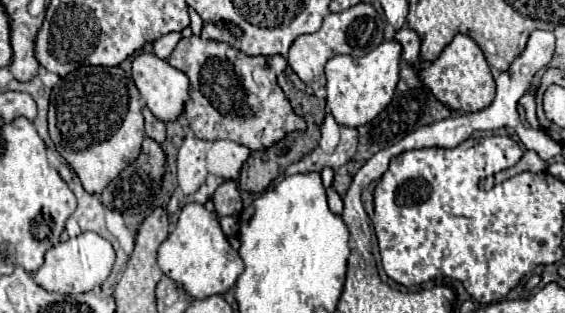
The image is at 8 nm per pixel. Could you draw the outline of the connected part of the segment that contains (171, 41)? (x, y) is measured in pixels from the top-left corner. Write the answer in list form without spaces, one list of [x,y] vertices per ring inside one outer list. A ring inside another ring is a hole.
[[[167,33],[167,35],[163,35],[161,39],[157,39],[157,41],[153,43],[153,53],[155,53],[159,59],[167,59],[167,57],[173,53],[175,45],[179,43],[179,39],[181,39],[181,33]]]

